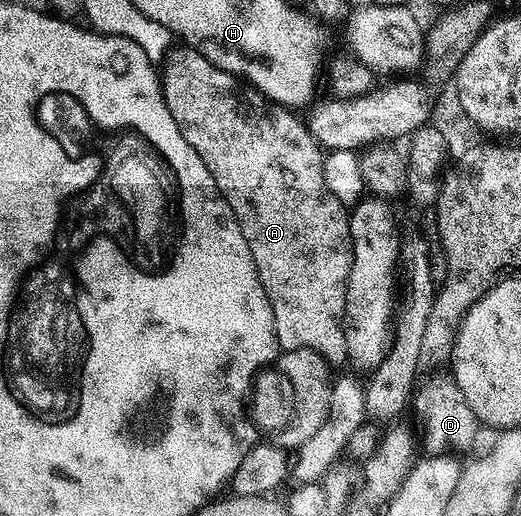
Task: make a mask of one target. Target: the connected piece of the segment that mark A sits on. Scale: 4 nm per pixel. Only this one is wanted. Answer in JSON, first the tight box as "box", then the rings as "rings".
{"box":[159,43,353,366],"rings":[[[181,43],[176,47],[170,48],[165,54],[163,68],[159,73],[161,79],[161,90],[165,96],[167,107],[175,118],[175,124],[179,126],[179,131],[183,131],[183,139],[195,147],[199,159],[211,171],[211,179],[215,179],[215,187],[221,193],[223,199],[231,207],[239,227],[243,231],[243,239],[247,239],[247,247],[251,247],[251,259],[255,263],[255,271],[263,283],[263,291],[267,291],[267,299],[271,303],[271,311],[275,319],[275,335],[277,336],[277,347],[281,351],[295,351],[296,349],[310,349],[317,352],[330,366],[345,365],[348,362],[347,339],[345,338],[345,283],[349,279],[351,263],[353,262],[353,244],[349,234],[349,213],[347,207],[339,201],[328,190],[327,183],[324,182],[324,161],[326,154],[320,145],[311,135],[308,124],[296,117],[292,108],[277,104],[263,96],[258,89],[246,88],[246,93],[240,89],[238,78],[233,74],[215,67],[199,51],[189,48],[188,45]]]}

